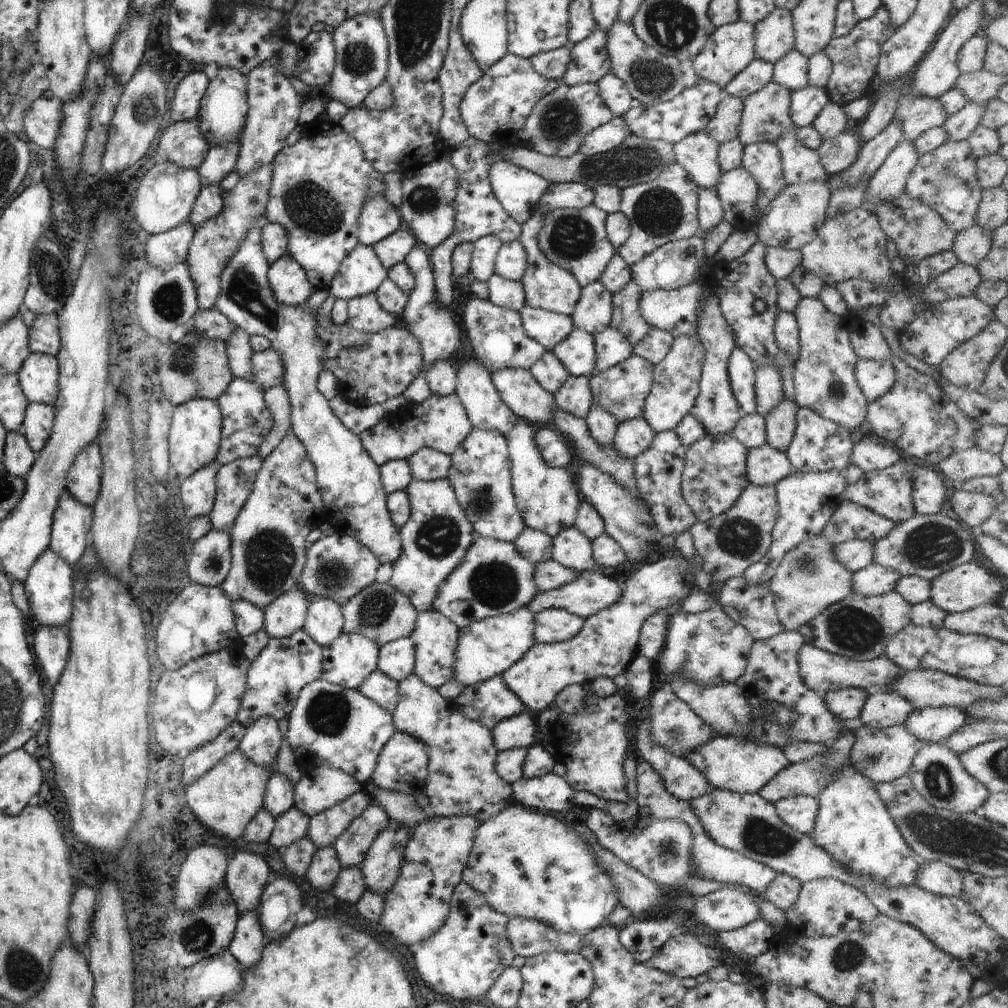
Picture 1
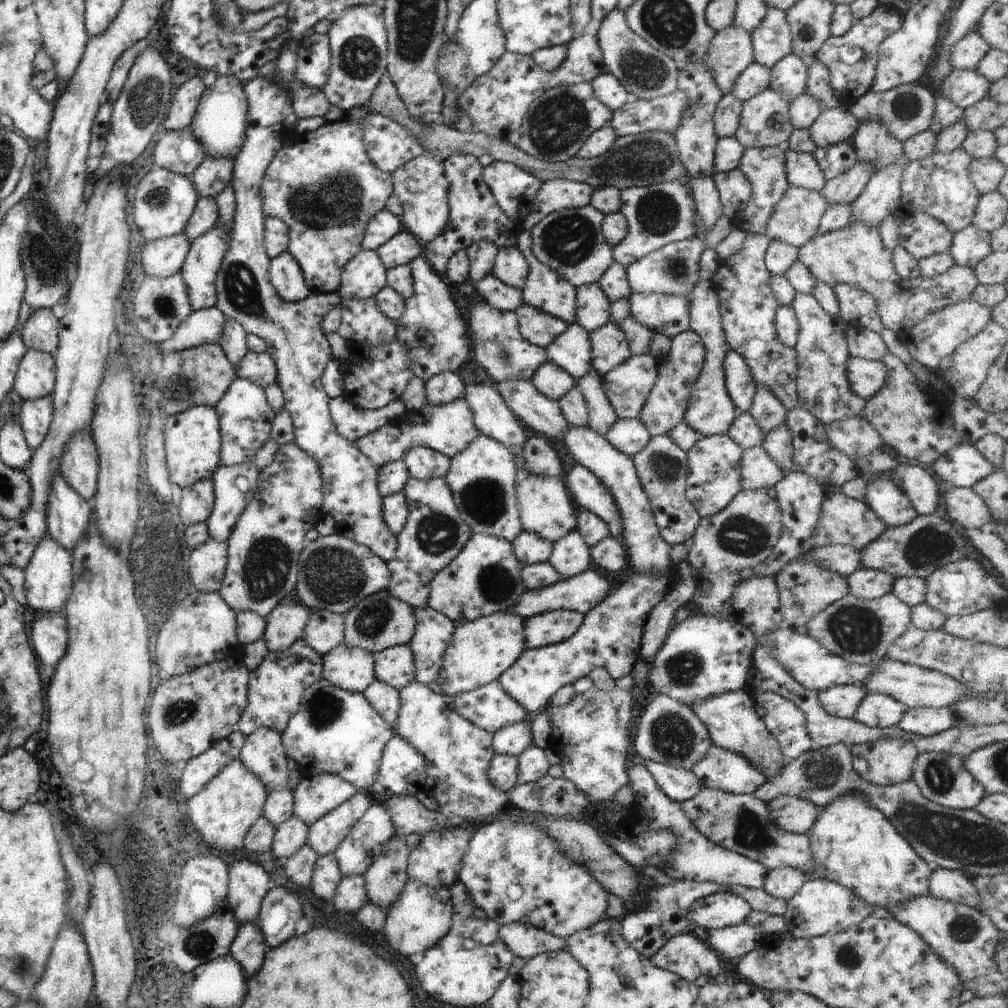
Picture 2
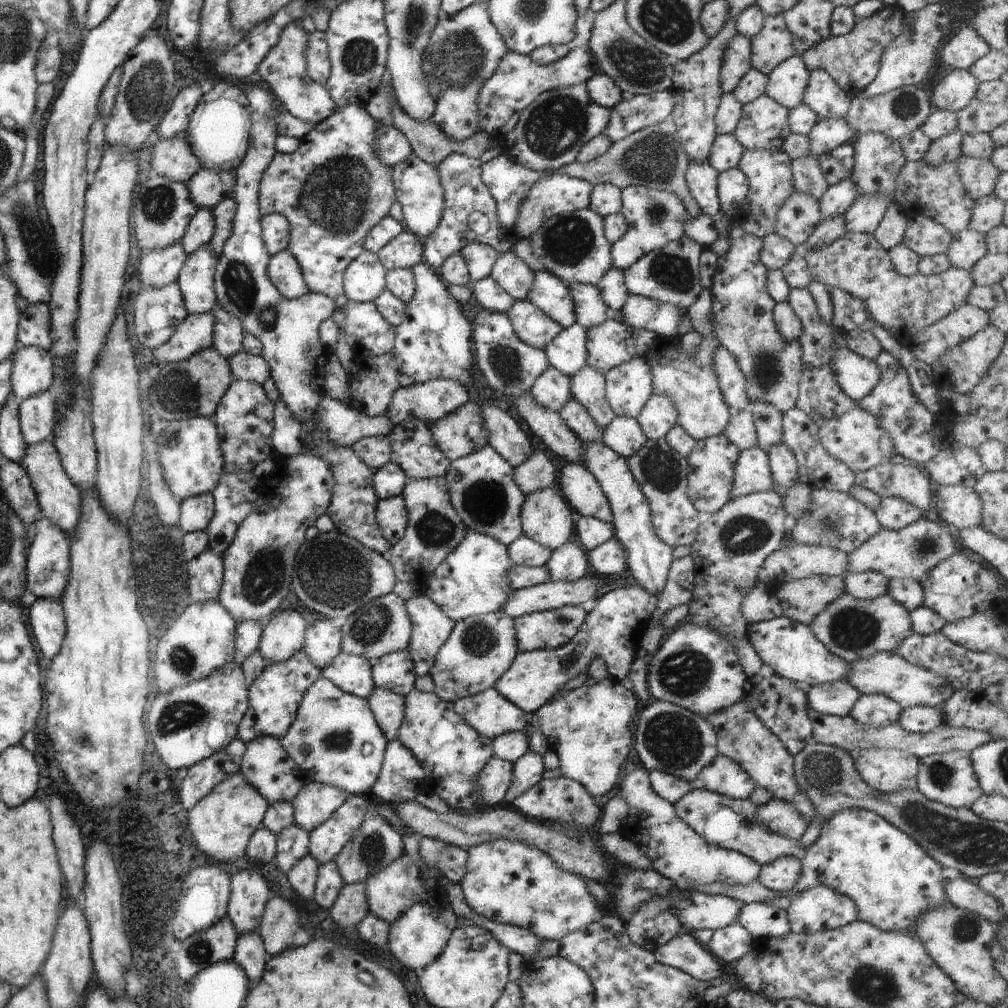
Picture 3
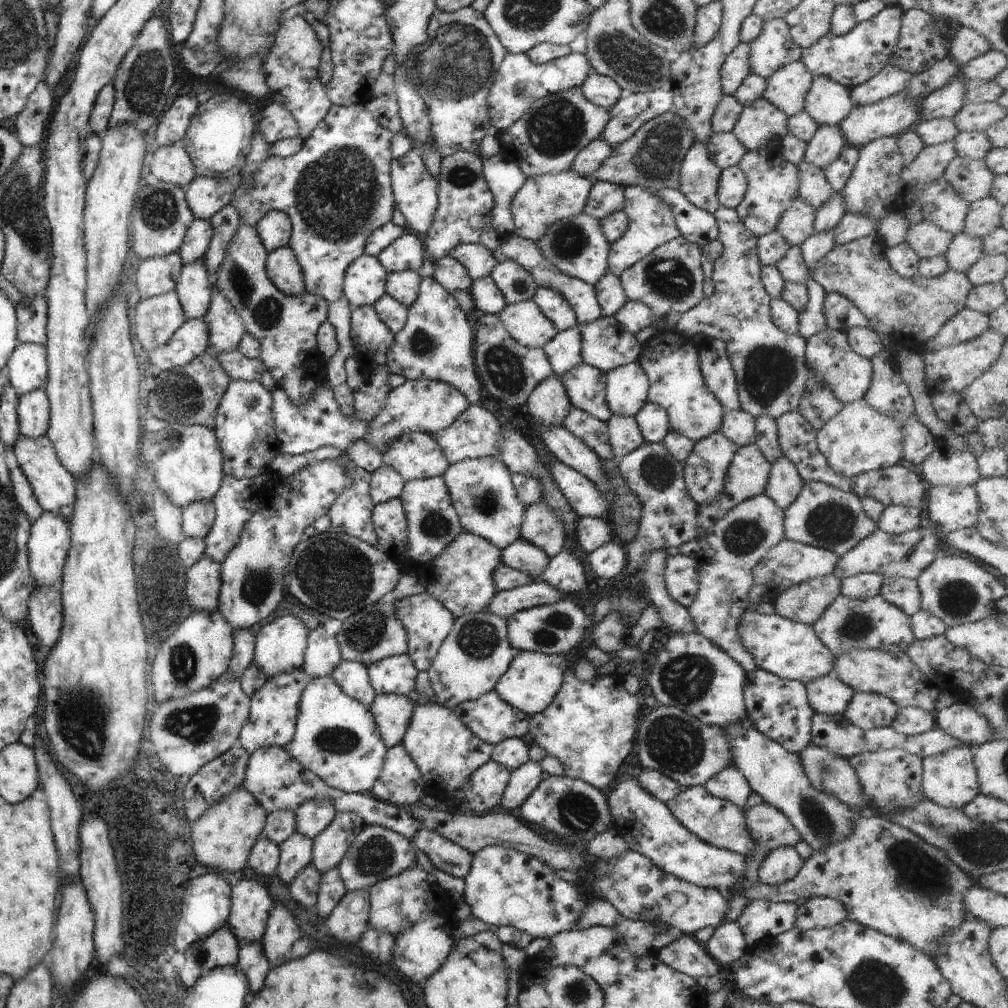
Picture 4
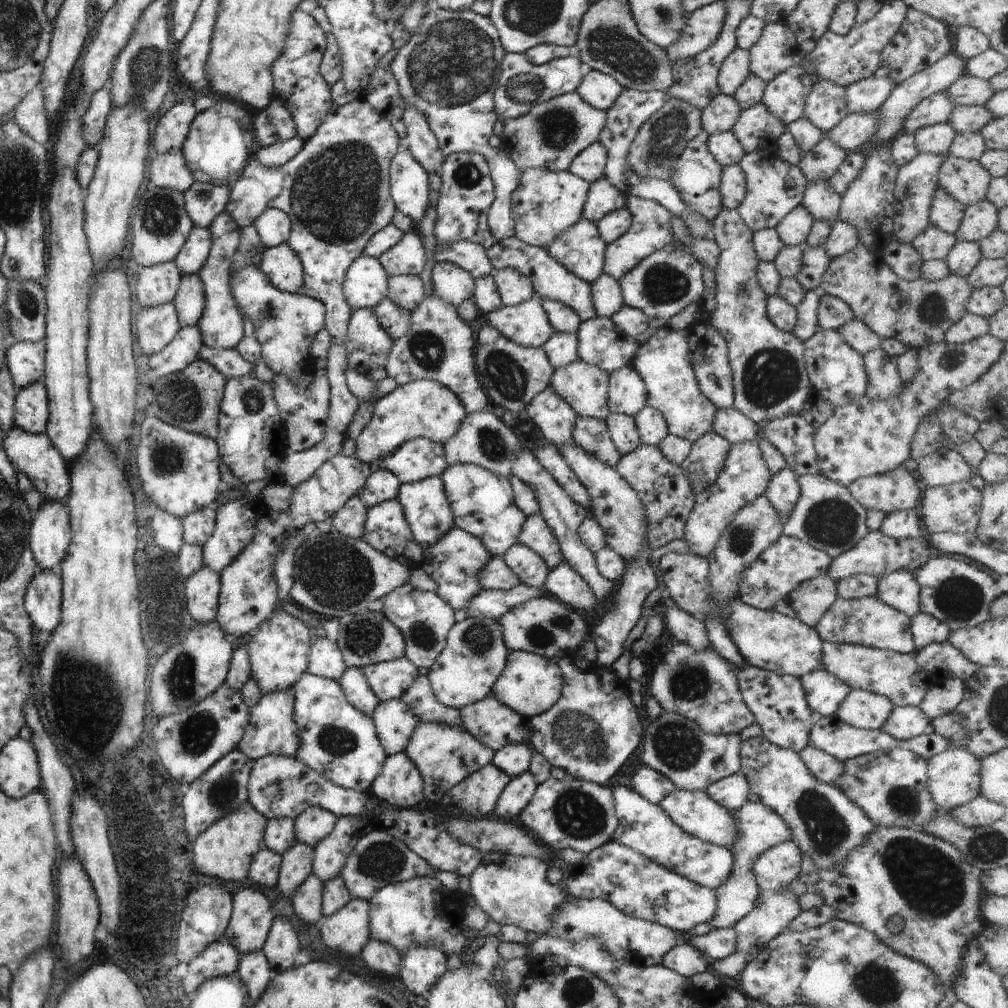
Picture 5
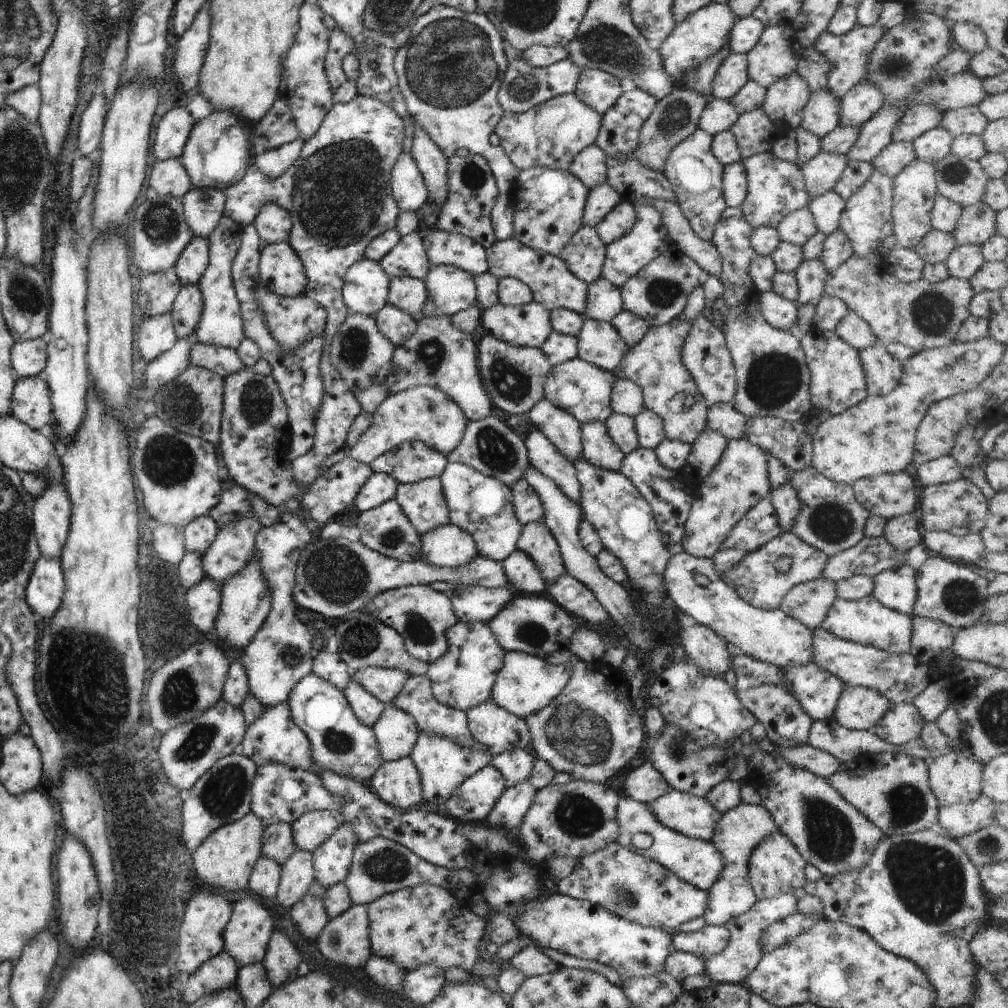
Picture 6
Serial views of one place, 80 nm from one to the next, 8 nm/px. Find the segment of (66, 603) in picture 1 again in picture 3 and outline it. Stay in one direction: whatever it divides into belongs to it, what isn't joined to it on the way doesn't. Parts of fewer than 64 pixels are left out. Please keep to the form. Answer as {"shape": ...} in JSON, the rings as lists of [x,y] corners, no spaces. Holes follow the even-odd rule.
{"shape":[[[41,516],[32,527],[31,542],[26,546],[26,591],[33,596],[59,600],[67,584],[69,557],[68,539],[47,517]]]}

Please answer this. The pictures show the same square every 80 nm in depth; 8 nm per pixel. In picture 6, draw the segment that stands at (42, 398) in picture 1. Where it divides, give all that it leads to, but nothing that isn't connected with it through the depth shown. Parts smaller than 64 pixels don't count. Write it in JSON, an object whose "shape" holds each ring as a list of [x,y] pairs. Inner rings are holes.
{"shape":[[[37,337],[28,341],[17,341],[10,348],[10,365],[17,379],[40,376],[46,363],[46,343]]]}

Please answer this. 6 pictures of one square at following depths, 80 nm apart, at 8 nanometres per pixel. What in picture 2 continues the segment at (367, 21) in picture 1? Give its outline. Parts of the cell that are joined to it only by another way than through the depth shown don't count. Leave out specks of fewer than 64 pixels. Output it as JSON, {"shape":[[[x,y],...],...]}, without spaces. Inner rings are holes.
{"shape":[[[379,2],[361,3],[347,7],[330,22],[326,33],[331,64],[322,93],[334,107],[347,111],[355,106],[365,107],[381,75],[386,72],[386,30]]]}

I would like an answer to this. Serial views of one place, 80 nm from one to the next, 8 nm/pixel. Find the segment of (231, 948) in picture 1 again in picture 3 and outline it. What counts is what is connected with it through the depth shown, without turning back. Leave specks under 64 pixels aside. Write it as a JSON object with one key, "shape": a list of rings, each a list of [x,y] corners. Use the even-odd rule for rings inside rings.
{"shape":[[[257,932],[245,933],[237,937],[232,960],[239,965],[253,984],[261,980],[265,958],[267,954],[263,948],[262,938]]]}

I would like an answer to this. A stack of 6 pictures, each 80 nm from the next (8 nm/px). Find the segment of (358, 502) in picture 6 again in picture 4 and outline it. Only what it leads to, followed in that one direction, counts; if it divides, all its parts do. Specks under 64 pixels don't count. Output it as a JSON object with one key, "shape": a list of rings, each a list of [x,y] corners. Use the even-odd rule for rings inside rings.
{"shape":[[[383,464],[370,473],[368,481],[368,495],[374,506],[386,500],[398,499],[404,483],[397,472]]]}

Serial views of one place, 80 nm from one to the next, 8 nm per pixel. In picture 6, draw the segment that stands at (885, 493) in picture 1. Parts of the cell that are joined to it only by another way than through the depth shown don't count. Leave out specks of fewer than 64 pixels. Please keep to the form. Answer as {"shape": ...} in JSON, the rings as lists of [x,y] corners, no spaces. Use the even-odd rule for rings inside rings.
{"shape":[[[912,513],[894,516],[888,518],[882,528],[882,537],[899,554],[904,555],[905,552],[911,550],[913,546],[921,544],[922,529],[919,527],[919,522]]]}

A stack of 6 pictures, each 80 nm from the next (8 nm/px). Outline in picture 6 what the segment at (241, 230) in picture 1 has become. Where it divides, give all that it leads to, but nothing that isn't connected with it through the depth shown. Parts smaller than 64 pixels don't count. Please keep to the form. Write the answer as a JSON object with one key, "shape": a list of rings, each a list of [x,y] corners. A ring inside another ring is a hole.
{"shape":[[[183,285],[174,298],[170,321],[177,339],[186,339],[194,332],[201,312],[202,300],[197,285]]]}

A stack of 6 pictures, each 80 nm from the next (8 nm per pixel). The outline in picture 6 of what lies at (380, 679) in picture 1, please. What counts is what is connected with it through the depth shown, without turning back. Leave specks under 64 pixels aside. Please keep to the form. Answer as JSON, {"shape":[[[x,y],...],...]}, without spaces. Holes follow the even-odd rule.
{"shape":[[[391,704],[384,706],[371,730],[382,763],[407,759],[418,737],[411,717]]]}

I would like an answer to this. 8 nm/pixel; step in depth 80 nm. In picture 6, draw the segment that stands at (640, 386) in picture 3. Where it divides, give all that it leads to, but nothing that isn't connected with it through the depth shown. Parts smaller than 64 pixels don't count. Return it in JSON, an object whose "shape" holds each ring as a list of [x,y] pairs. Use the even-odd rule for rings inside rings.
{"shape":[[[615,378],[609,408],[613,413],[634,417],[644,409],[641,389],[631,381]]]}

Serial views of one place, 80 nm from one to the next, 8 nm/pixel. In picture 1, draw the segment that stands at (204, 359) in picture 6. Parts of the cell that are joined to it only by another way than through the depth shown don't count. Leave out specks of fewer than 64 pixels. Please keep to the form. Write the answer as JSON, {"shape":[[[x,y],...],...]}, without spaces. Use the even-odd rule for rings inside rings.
{"shape":[[[271,348],[250,356],[252,378],[262,389],[268,389],[282,383],[282,364],[278,354]]]}

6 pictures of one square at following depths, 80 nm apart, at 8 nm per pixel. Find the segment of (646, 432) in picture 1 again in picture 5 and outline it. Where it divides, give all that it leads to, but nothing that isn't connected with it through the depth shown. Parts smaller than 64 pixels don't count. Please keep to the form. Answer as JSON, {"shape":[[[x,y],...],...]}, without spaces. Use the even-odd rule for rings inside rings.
{"shape":[[[608,413],[604,421],[611,442],[620,456],[640,445],[635,423],[631,417],[621,413]]]}

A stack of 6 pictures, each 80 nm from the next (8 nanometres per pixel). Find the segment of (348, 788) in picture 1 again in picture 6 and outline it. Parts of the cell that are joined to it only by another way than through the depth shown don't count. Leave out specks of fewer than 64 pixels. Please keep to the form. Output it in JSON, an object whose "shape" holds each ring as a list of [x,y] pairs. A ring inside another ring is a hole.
{"shape":[[[309,811],[290,824],[293,844],[299,851],[312,853],[337,828],[331,811]]]}

